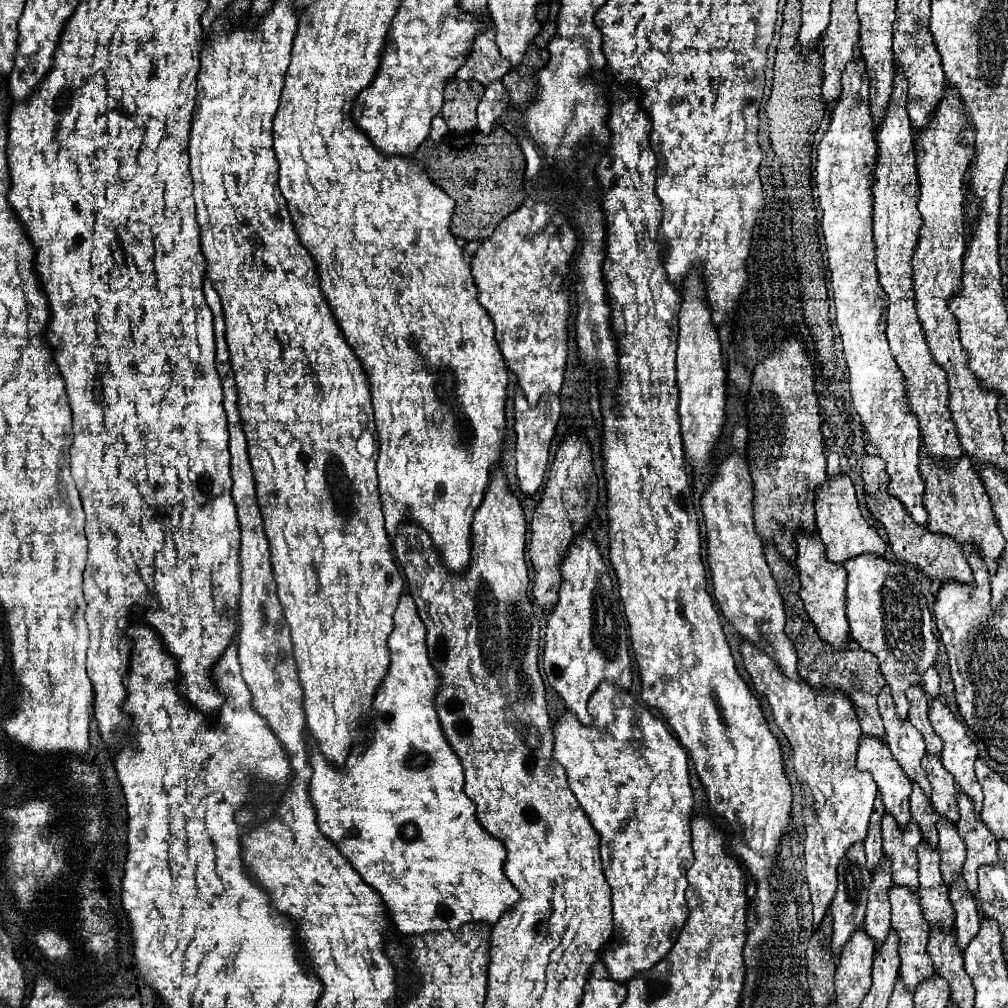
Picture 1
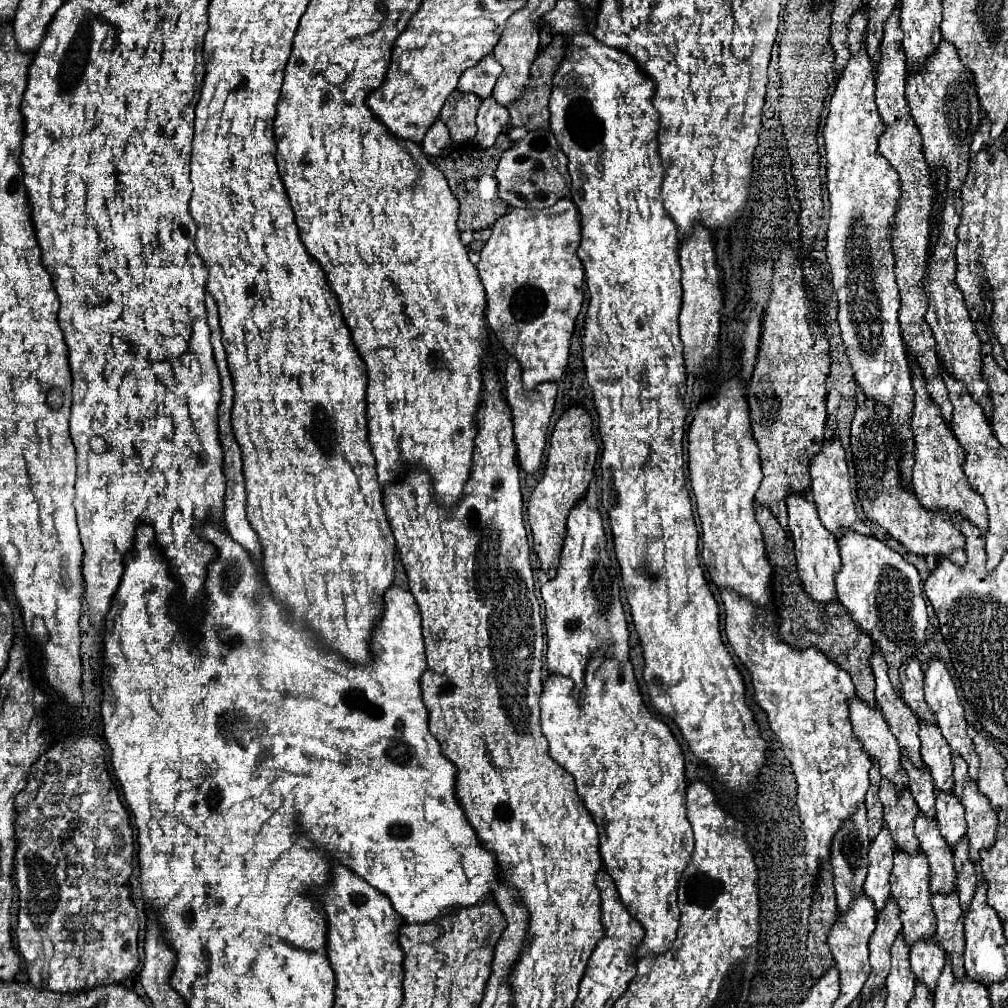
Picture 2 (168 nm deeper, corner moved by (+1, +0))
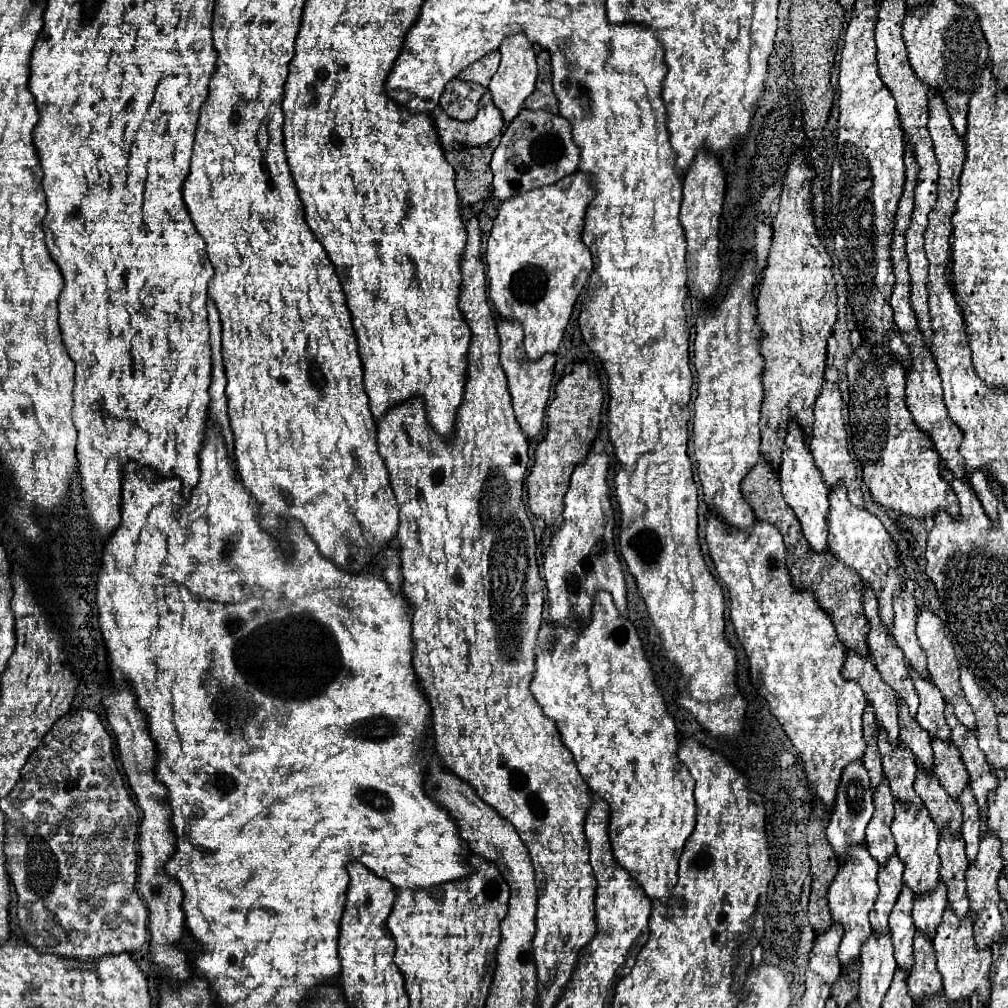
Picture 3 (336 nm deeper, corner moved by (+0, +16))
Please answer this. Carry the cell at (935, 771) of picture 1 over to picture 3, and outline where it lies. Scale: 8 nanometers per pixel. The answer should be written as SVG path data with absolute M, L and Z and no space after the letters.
M910 668L910 678L916 686L916 692L920 696L920 706L916 712L916 720L922 728L928 730L932 738L940 740L950 740L950 728L944 718L944 698L940 690L926 678L918 676L914 668Z

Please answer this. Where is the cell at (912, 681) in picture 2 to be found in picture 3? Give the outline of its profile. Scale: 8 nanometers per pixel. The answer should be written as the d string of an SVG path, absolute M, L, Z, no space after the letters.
M902 580L902 592L894 598L894 624L892 634L902 648L908 664L920 672L920 676L928 678L926 670L926 652L920 648L920 642L916 638L916 600L906 590L906 580Z

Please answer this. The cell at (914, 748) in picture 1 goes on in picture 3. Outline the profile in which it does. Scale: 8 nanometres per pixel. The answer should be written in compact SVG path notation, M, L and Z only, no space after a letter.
M870 586L864 588L862 606L864 606L864 614L866 614L868 622L870 622L868 648L870 648L870 654L874 658L874 664L880 670L884 682L890 684L896 690L898 698L904 700L908 704L910 712L912 712L912 716L916 716L918 694L916 694L914 684L912 684L912 680L908 676L908 662L906 662L902 650L896 646L894 636L888 632L888 628L880 620L878 600L876 600Z

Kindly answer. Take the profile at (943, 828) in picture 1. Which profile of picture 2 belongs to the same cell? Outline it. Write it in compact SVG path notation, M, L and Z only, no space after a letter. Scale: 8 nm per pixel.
M937 792L937 824L941 830L941 836L949 844L949 848L955 848L959 840L965 836L965 818L963 818L963 806L953 796L943 796L943 792Z

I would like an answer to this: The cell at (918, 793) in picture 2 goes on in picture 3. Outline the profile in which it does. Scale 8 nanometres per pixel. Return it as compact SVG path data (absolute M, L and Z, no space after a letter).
M900 700L898 704L900 712L900 744L904 748L910 748L916 756L916 762L922 764L926 770L934 768L934 758L932 758L932 740L928 732L910 716L908 706Z

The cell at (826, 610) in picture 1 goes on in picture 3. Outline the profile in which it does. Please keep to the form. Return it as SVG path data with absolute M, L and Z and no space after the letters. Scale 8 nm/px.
M796 420L788 422L788 434L786 434L786 442L782 448L782 464L780 464L780 484L782 484L782 494L786 504L794 510L796 518L802 524L802 532L804 538L810 540L810 546L814 550L826 550L828 546L828 524L826 524L826 516L828 516L828 486L822 478L822 472L816 468L814 464L814 456L806 444L804 432L798 426Z

